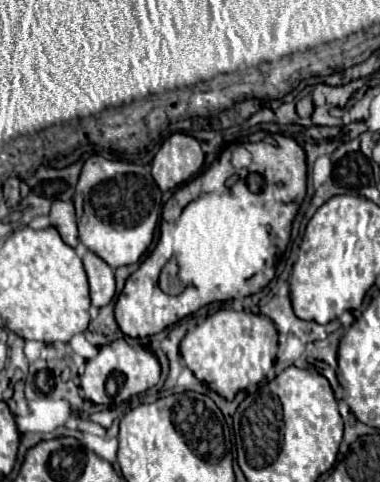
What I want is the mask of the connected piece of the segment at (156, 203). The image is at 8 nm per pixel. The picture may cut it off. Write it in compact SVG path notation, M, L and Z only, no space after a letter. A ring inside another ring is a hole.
M104 157L86 159L74 195L76 219L80 241L98 257L102 257L112 269L122 265L134 265L146 253L154 239L156 223L162 211L162 195L150 175L150 167L106 161ZM124 213L124 225L122 225Z

